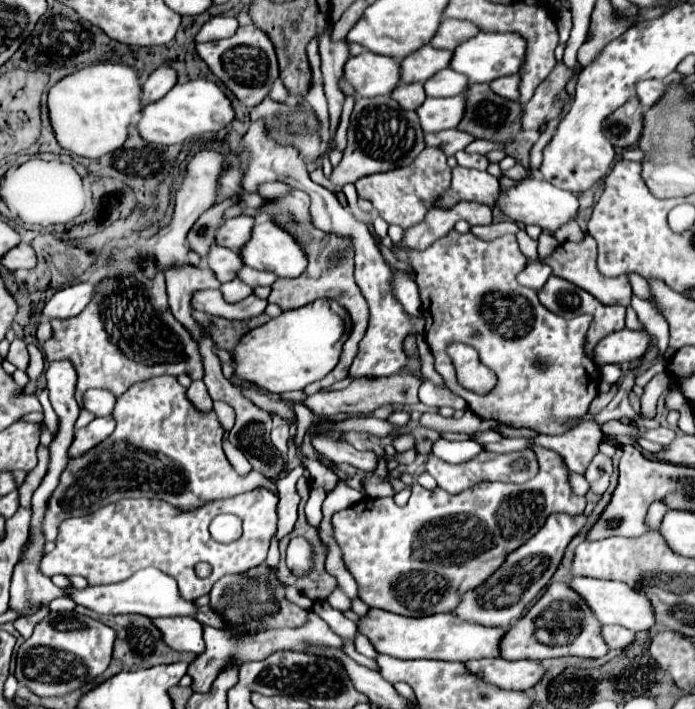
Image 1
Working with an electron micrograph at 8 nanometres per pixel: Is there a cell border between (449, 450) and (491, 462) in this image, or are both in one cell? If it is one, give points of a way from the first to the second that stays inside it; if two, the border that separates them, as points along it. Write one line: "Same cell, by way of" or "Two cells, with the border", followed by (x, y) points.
Two cells, with the border (431, 454), (446, 463), (459, 465), (474, 459), (474, 457), (477, 457), (485, 450)

